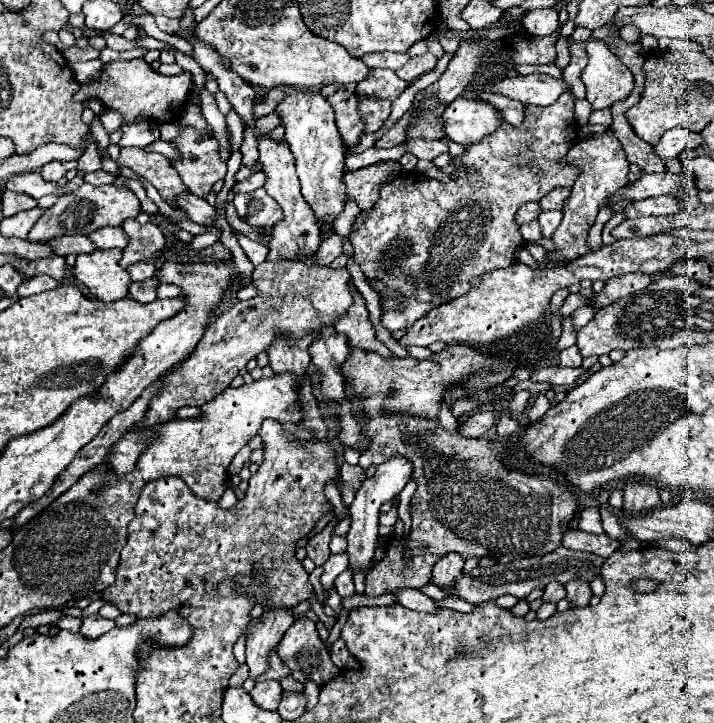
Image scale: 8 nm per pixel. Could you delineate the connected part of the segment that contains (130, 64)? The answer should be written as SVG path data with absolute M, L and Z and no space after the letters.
M132 59L132 61L116 61L104 67L104 71L98 73L98 79L90 85L80 85L80 91L76 93L76 99L100 99L108 109L116 109L124 113L124 121L132 123L136 115L146 115L152 121L168 123L168 119L174 119L176 105L184 105L190 97L190 79L192 75L188 71L182 71L174 77L158 75L150 69L150 65L144 59Z

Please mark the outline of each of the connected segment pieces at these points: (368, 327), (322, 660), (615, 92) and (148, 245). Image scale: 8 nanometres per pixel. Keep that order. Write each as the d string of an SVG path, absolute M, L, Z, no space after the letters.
M352 283L352 297L354 303L352 307L336 321L334 329L338 333L346 333L348 335L348 343L350 347L360 347L366 351L376 351L384 357L392 357L392 353L388 351L388 347L376 337L376 329L368 319L368 309L366 309L366 301L360 295L360 291L354 287Z
M298 617L290 625L278 643L276 653L292 671L302 671L316 685L324 685L340 673L330 661L330 655L316 633L314 621L306 617Z
M588 41L586 51L588 65L584 67L580 79L586 85L586 101L592 105L592 111L606 109L628 97L634 87L630 69L624 67L602 41Z
M128 219L122 223L122 229L128 235L128 245L124 247L124 255L118 261L122 267L134 265L138 261L148 261L156 251L166 247L164 233L156 223L140 225L138 221Z

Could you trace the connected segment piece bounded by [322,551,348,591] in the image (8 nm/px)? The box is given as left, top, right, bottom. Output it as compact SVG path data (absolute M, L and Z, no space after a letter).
M338 553L338 555L330 555L328 561L324 563L324 573L322 573L322 585L328 591L334 585L334 579L348 569L348 553Z

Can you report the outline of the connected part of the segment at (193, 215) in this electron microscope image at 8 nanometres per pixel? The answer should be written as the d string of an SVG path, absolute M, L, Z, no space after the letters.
M182 193L178 195L176 199L176 209L180 209L182 213L188 215L190 221L194 223L200 223L200 225L206 225L214 219L214 213L216 209L212 205L208 205L202 197L196 197L192 193Z

